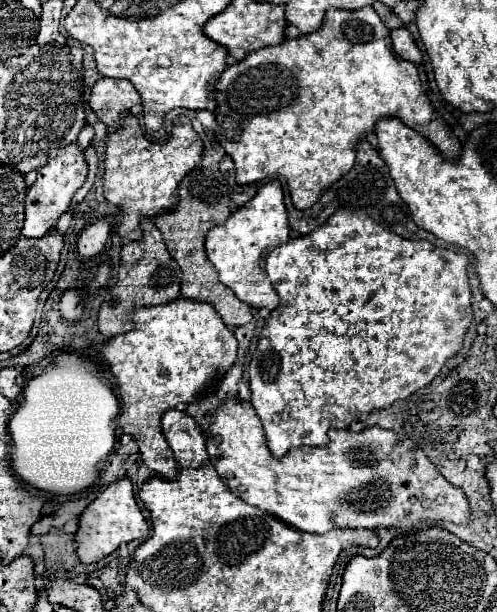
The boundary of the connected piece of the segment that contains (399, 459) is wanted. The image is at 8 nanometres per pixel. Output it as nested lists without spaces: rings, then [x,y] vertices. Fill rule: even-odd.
[[[227,401],[223,403],[217,411],[215,411],[215,417],[213,417],[213,425],[209,427],[209,431],[205,433],[207,435],[207,453],[209,453],[209,459],[213,463],[213,467],[217,469],[219,477],[223,479],[223,483],[231,489],[233,495],[237,495],[239,499],[245,499],[245,503],[249,505],[255,505],[271,515],[275,515],[277,519],[285,521],[287,525],[299,529],[299,531],[307,531],[307,533],[327,533],[331,529],[377,529],[377,527],[385,527],[385,529],[403,529],[403,531],[423,531],[423,529],[429,529],[429,527],[439,527],[441,521],[451,521],[455,525],[465,525],[469,523],[471,519],[471,511],[469,511],[469,499],[465,499],[465,493],[457,487],[451,487],[451,483],[437,471],[435,463],[431,459],[427,459],[427,455],[423,453],[423,449],[417,447],[415,441],[411,439],[403,439],[399,437],[399,433],[391,431],[391,429],[381,429],[381,427],[369,427],[369,429],[363,429],[359,433],[355,431],[349,431],[349,429],[331,429],[329,431],[329,445],[325,447],[299,447],[299,449],[293,449],[289,451],[283,459],[275,459],[265,443],[265,435],[263,435],[263,427],[261,427],[261,421],[257,419],[257,413],[253,411],[251,403],[241,403],[241,401]]]

